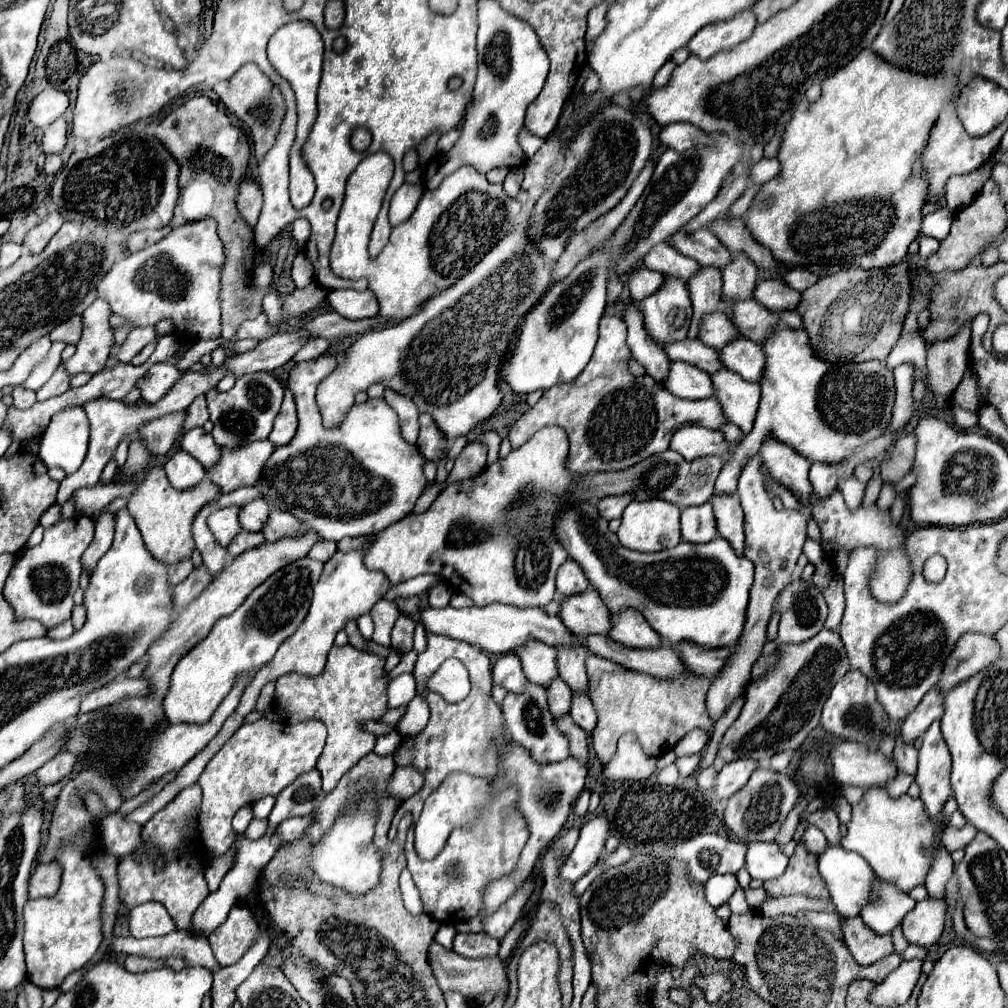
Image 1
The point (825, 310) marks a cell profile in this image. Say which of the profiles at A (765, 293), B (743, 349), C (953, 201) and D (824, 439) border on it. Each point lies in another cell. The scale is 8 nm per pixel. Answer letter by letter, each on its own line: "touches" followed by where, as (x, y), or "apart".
A: touches (801, 300)
B: apart
C: apart
D: touches (835, 361)

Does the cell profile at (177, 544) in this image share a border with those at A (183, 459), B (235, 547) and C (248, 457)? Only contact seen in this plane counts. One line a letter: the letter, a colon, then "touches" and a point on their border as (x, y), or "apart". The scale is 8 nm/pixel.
A: touches (174, 486)
B: apart
C: touches (215, 484)

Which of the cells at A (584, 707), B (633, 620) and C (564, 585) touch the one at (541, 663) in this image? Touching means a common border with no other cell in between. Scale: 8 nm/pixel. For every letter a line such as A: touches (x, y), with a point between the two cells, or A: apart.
A: apart
B: apart
C: apart

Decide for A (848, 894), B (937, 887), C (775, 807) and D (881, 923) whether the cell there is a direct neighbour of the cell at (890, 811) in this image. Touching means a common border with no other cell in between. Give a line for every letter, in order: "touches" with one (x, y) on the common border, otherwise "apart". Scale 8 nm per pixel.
A: touches (861, 856)
B: touches (933, 859)
C: apart
D: touches (892, 883)

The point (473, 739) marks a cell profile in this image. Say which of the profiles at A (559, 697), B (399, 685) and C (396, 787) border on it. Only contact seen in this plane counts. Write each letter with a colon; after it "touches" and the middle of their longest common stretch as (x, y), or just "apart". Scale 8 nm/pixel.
A: apart
B: touches (415, 682)
C: touches (423, 783)

